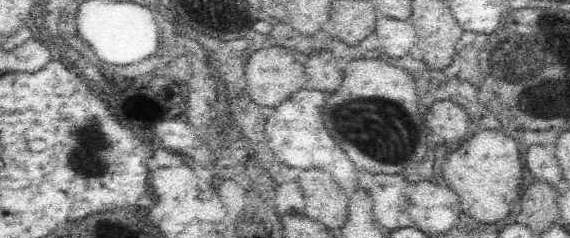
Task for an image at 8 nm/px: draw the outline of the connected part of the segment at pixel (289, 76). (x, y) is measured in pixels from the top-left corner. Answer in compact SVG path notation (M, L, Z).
M279 46L257 50L255 54L248 57L245 64L245 76L247 76L247 86L249 86L251 98L259 98L257 102L261 106L269 106L269 108L279 106L284 99L303 89L306 81L304 74L305 69L293 60L293 56L285 48L279 48Z

